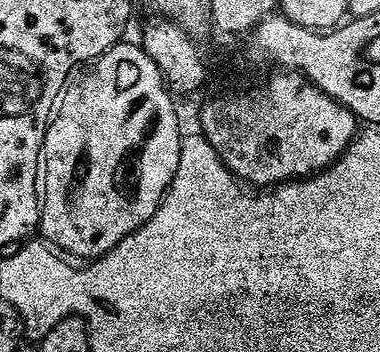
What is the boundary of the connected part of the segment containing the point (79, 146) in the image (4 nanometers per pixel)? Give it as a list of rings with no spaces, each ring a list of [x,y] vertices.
[[[128,42],[116,44],[110,52],[93,61],[91,66],[86,67],[80,74],[74,75],[66,84],[50,123],[49,133],[45,135],[43,153],[43,199],[39,232],[54,249],[60,250],[70,257],[78,256],[78,258],[73,257],[78,261],[92,262],[100,256],[106,256],[111,250],[115,250],[115,246],[119,246],[119,242],[123,242],[128,236],[139,231],[147,222],[151,222],[151,218],[163,202],[165,192],[175,178],[175,170],[179,170],[179,158],[181,157],[183,131],[181,132],[180,126],[177,125],[177,108],[173,105],[168,91],[170,92],[170,89],[167,87],[167,81],[161,68],[145,53],[144,47],[137,45],[136,48],[135,45],[128,44]]]

